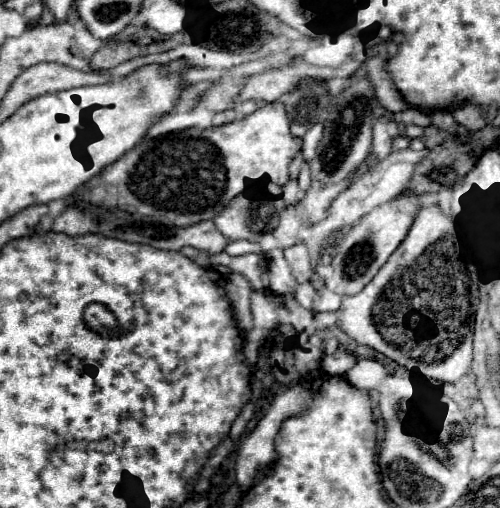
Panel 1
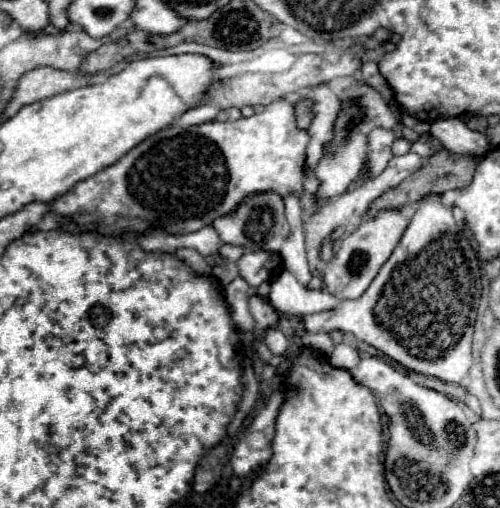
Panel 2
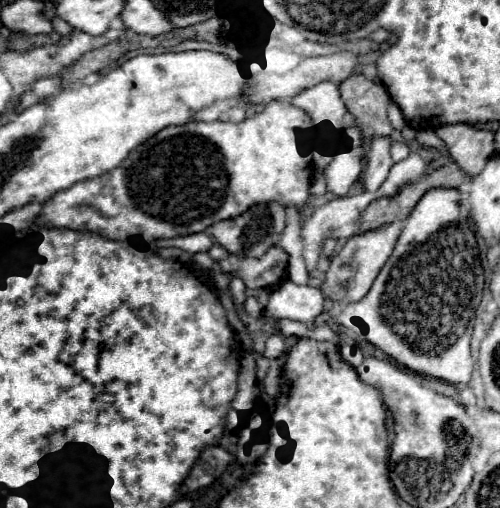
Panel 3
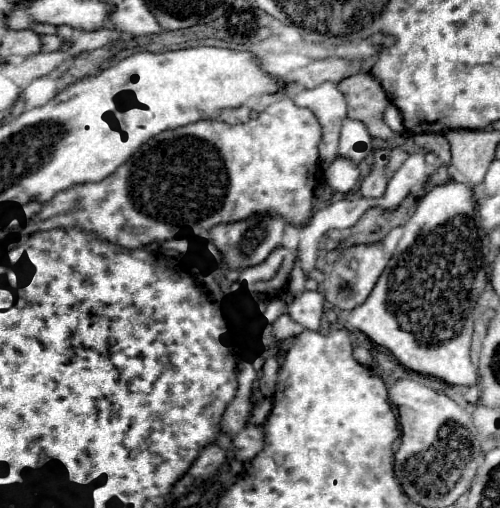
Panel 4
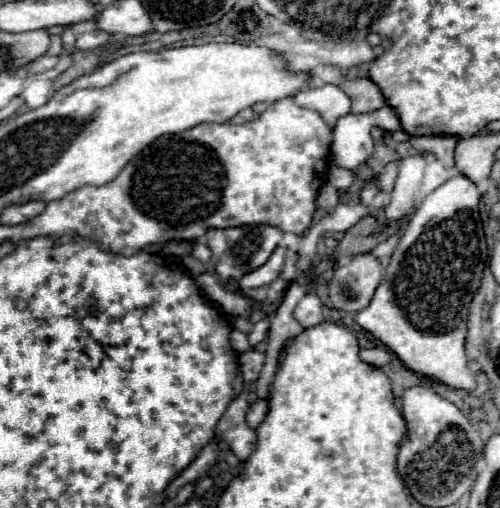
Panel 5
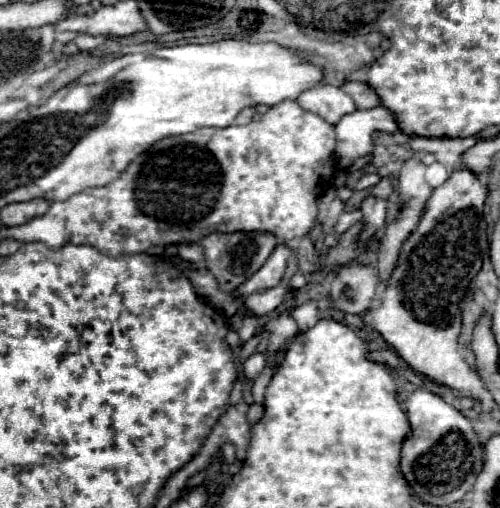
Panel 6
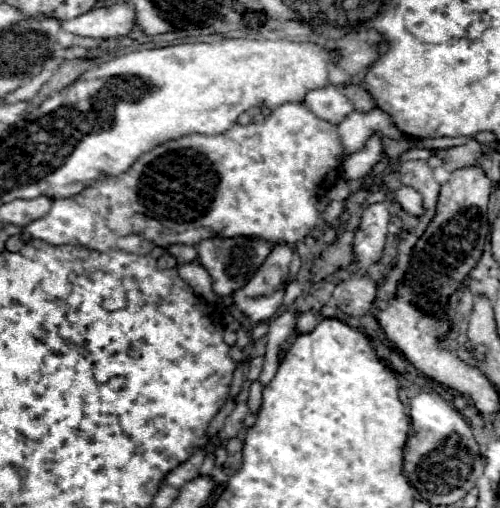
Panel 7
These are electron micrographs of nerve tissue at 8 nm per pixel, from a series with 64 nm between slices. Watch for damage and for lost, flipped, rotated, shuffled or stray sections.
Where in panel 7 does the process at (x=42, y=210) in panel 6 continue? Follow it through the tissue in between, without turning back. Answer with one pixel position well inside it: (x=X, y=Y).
(x=22, y=212)

